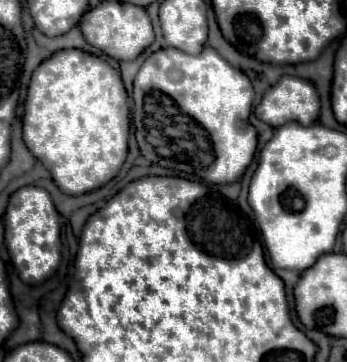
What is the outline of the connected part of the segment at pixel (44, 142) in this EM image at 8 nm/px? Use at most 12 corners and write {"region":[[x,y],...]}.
{"region":[[60,50],[28,86],[22,140],[64,194],[128,154],[120,72]]}

